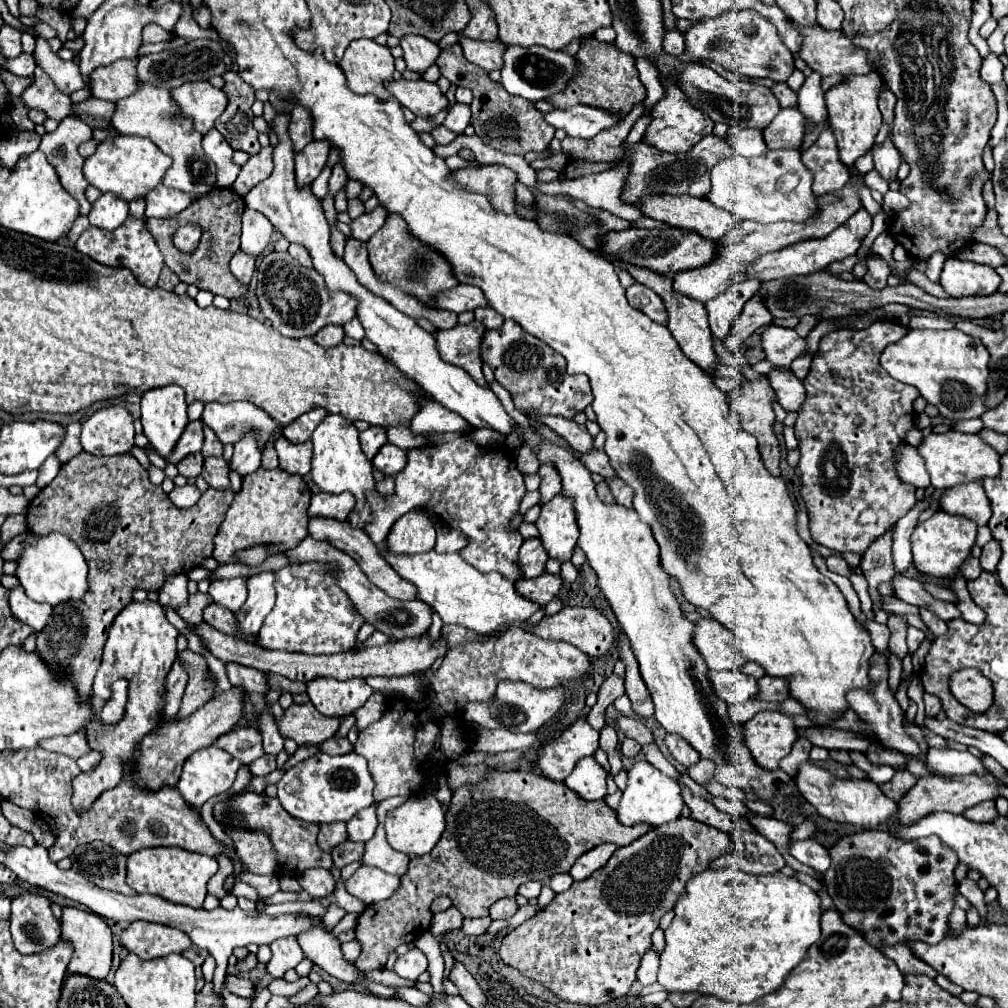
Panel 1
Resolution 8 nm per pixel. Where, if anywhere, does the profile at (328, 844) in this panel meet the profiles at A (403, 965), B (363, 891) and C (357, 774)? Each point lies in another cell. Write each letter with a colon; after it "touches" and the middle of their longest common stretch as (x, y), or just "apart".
A: apart
B: apart
C: touches (332, 822)

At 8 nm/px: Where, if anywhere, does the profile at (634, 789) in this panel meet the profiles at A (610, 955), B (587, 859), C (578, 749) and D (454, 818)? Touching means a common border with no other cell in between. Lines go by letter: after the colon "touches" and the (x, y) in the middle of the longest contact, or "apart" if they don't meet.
A: touches (667, 823)
B: apart
C: apart
D: touches (631, 824)

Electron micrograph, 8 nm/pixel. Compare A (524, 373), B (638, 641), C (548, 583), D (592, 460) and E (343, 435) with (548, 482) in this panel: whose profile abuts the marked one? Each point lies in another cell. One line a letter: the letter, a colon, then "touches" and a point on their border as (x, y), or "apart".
A: apart
B: touches (558, 471)
C: apart
D: apart
E: apart

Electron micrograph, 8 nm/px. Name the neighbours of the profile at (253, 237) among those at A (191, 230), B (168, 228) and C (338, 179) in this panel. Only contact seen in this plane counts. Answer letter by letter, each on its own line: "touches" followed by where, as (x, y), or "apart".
A: apart
B: touches (241, 228)
C: apart

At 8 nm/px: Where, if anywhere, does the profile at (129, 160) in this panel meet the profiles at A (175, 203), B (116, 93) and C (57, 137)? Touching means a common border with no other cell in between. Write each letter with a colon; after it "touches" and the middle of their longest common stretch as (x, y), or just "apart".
A: touches (152, 190)
B: apart
C: touches (83, 172)

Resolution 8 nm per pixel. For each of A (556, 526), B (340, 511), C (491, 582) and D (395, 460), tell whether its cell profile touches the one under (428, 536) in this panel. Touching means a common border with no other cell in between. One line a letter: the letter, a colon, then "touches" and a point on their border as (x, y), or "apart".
A: apart
B: apart
C: touches (407, 554)
D: apart

